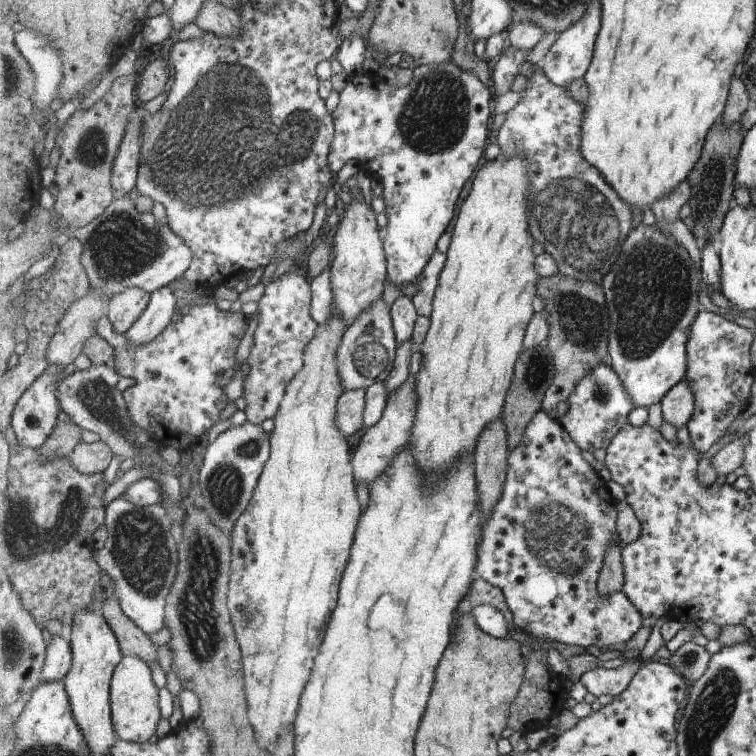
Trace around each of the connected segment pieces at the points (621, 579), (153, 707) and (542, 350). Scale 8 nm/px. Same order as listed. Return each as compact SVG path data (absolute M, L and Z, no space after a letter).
M620 542L607 548L605 562L600 572L598 588L603 596L611 596L624 590L626 572L623 560L623 545Z
M125 656L112 680L112 719L118 738L129 742L146 743L153 738L161 720L159 688L151 678L147 661L137 656Z
M547 341L539 344L537 348L524 348L524 351L520 354L520 359L517 361L514 381L509 389L505 408L501 416L505 418L505 424L507 424L511 451L515 450L523 442L529 423L542 410L546 392L555 380L556 374L557 366L555 366L555 360L551 350L548 348Z

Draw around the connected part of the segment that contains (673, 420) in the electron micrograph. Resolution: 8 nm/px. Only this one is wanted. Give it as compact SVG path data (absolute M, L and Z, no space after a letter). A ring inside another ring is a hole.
M686 379L669 390L661 406L663 416L669 424L677 429L689 424L696 412L696 396Z

